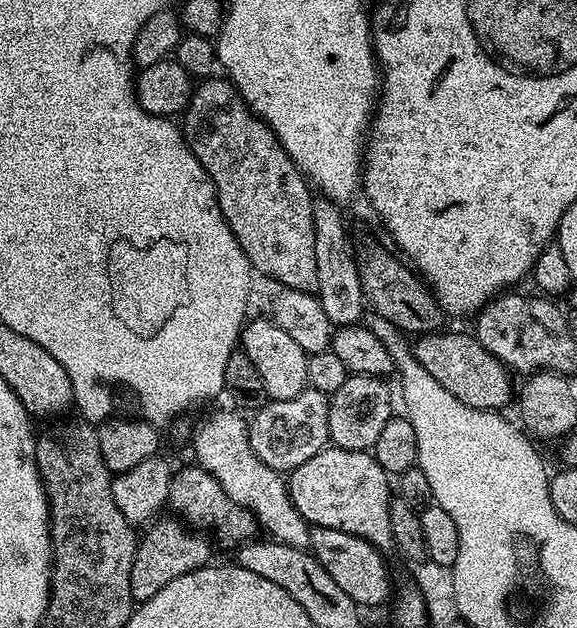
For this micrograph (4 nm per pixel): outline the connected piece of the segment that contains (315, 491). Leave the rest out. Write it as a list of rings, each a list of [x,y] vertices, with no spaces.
[[[327,445],[312,460],[304,460],[304,464],[289,471],[288,485],[292,504],[311,526],[355,534],[383,552],[394,546],[392,520],[388,520],[392,482],[373,453]]]

